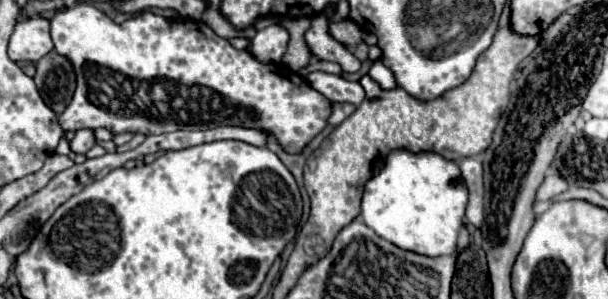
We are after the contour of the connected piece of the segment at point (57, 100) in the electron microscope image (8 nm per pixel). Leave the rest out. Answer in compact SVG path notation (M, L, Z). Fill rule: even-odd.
M51 50L37 62L37 74L33 80L47 106L61 114L75 92L75 72L69 58Z

